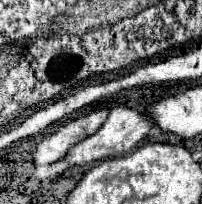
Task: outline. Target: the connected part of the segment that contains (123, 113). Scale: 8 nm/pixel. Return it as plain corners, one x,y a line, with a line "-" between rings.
114,107
114,109
110,109
108,121
100,127
100,133
94,133
90,137
86,137
84,141
80,141
78,145
74,145
72,153
68,153
64,159
70,165
86,165
92,161
100,161
100,159
108,159
108,157
116,157
116,155
126,155
142,139
148,137
152,127
154,127
154,121
150,119
150,115
146,111
138,111
138,109
130,109
130,107

